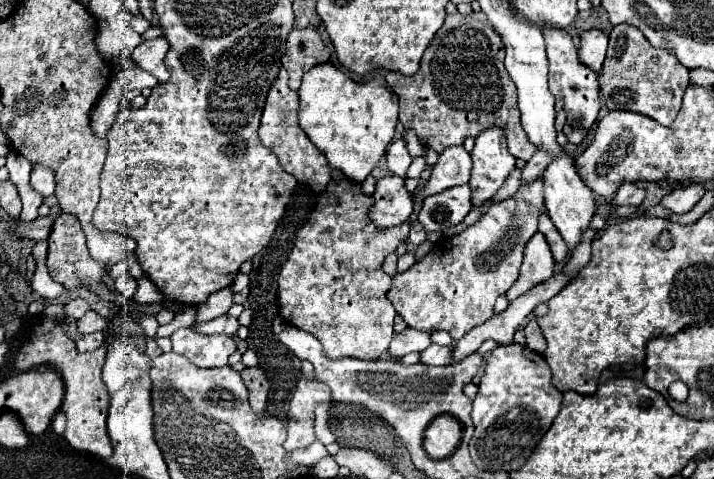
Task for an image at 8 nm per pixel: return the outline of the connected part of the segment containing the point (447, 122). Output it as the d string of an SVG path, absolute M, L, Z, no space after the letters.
M483 12L447 16L443 28L425 50L415 76L401 72L385 76L389 88L399 96L401 124L415 130L421 142L439 154L449 146L461 146L469 136L479 136L485 128L501 126L509 136L509 152L515 158L529 160L537 148L521 128L517 90L503 66L503 58L503 42Z

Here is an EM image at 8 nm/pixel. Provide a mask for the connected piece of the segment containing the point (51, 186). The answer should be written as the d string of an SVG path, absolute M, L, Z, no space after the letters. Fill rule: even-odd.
M35 166L31 170L31 182L33 190L37 190L41 196L51 196L55 192L55 180L53 180L53 172L45 166Z

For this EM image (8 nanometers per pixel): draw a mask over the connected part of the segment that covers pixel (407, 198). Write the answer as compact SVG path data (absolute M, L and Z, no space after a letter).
M395 174L377 180L371 198L373 206L369 208L369 220L379 230L405 224L413 212L411 194L405 190L405 180Z

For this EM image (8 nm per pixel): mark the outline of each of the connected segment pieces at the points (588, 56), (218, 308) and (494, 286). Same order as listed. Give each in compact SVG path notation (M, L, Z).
M593 28L581 34L581 44L577 54L585 66L591 66L591 70L599 72L605 60L605 50L607 50L607 36L603 30Z
M225 288L225 290L219 290L219 292L211 294L211 298L197 308L195 324L205 324L205 322L209 322L209 320L213 320L221 314L227 314L231 304L233 304L231 288Z
M541 176L515 196L493 204L483 218L453 238L441 238L431 254L415 262L411 270L393 276L389 300L403 320L423 332L447 330L457 342L469 330L495 316L495 300L505 294L519 276L523 248L537 232L537 216L545 212Z

